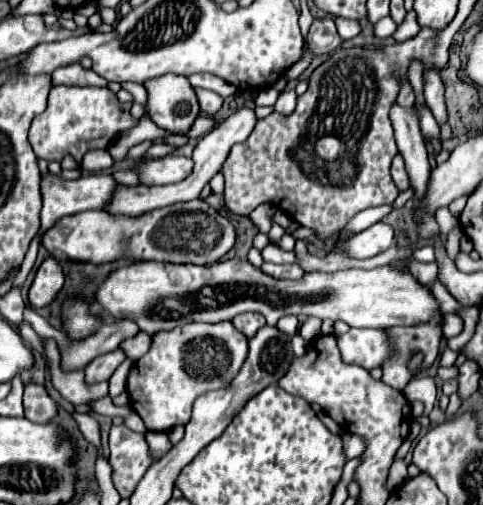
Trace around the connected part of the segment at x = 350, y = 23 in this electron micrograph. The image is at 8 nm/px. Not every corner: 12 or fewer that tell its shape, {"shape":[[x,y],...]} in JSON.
{"shape":[[337,19],[341,39],[351,39],[360,31],[359,21]]}

